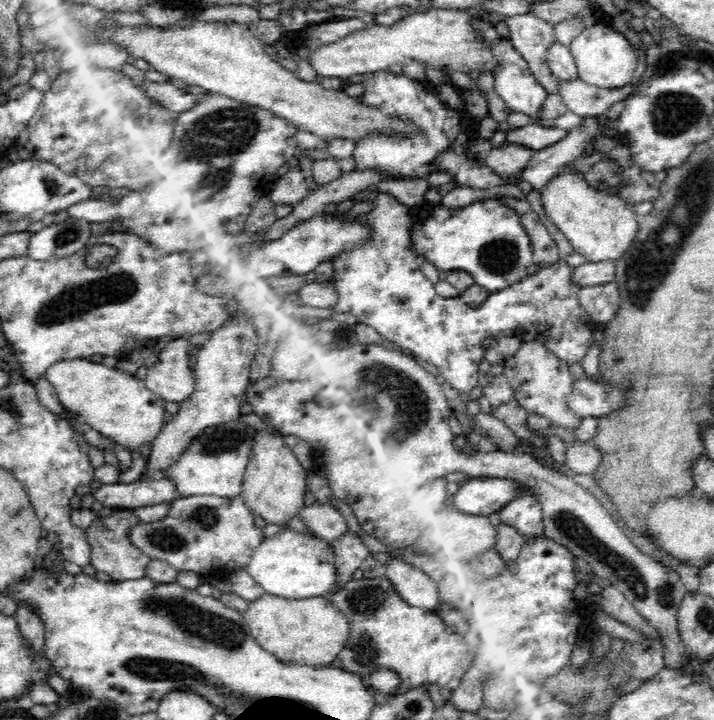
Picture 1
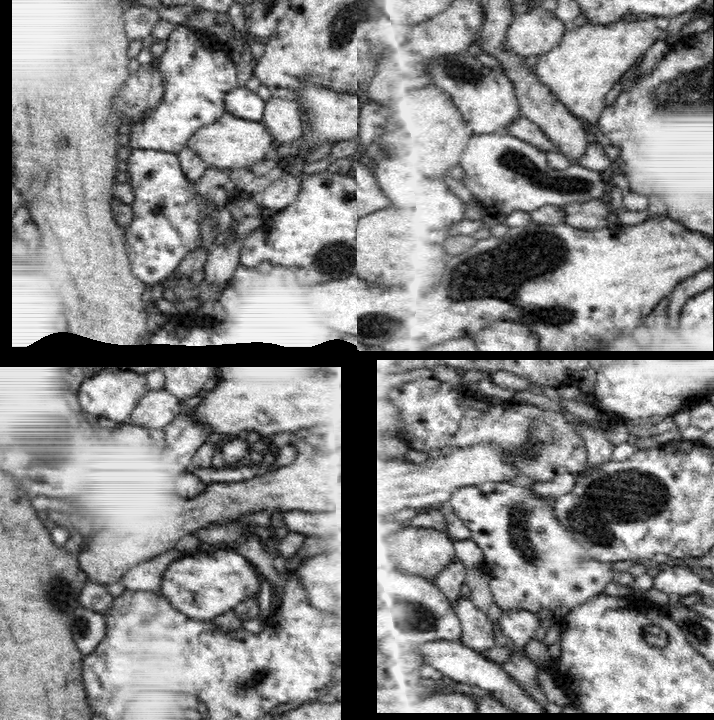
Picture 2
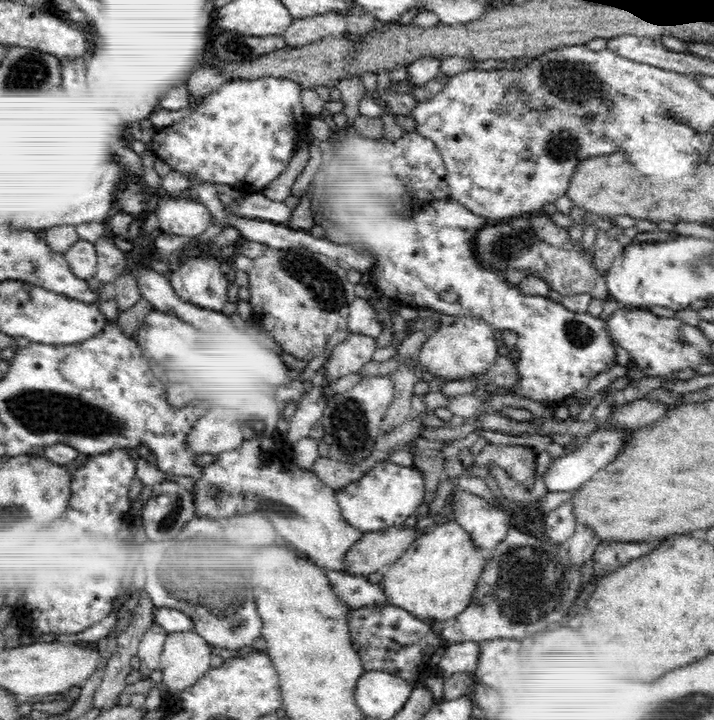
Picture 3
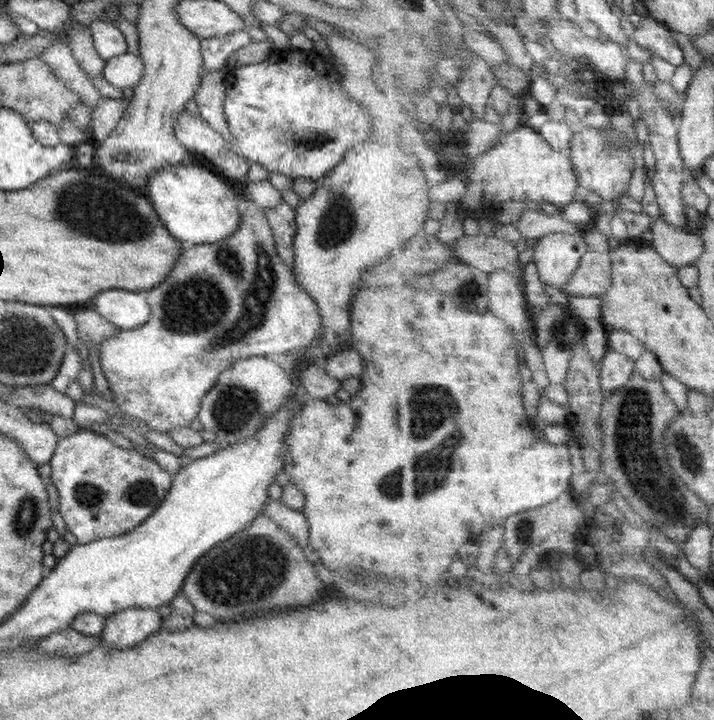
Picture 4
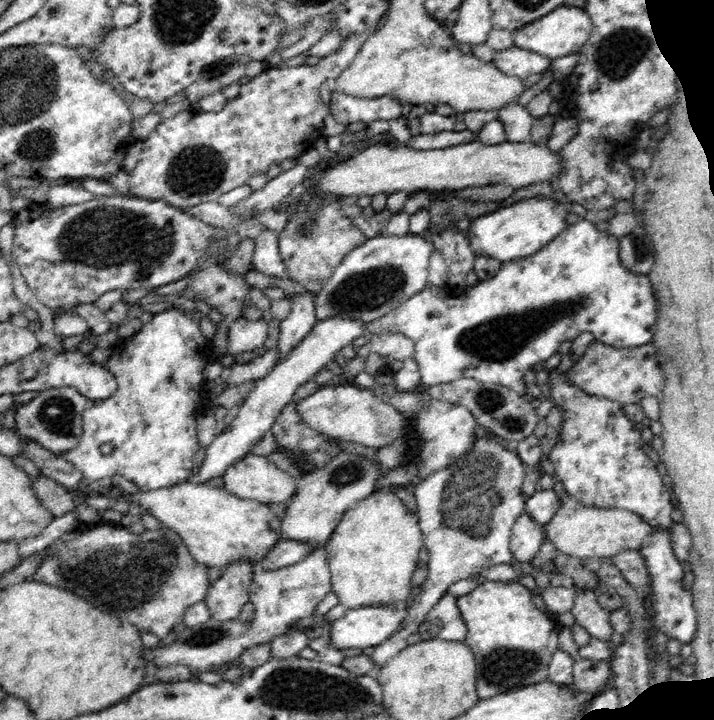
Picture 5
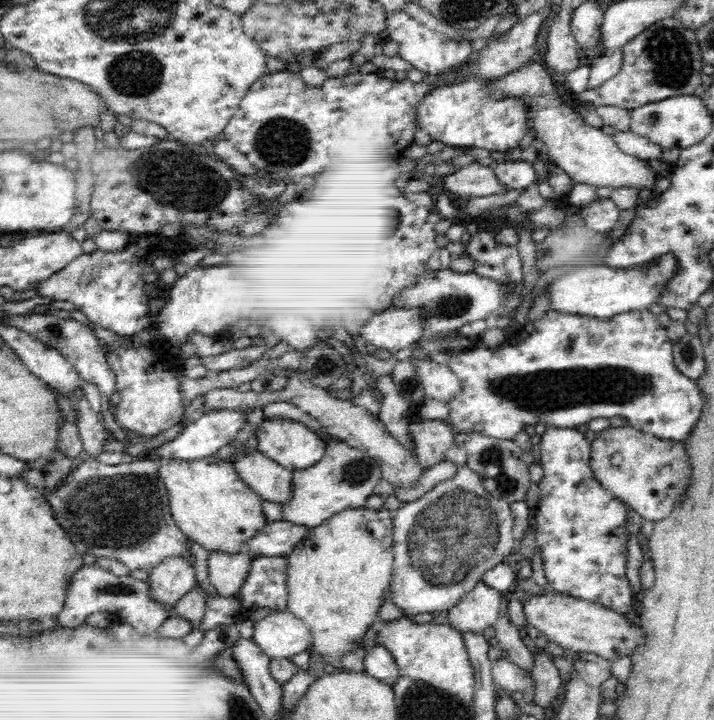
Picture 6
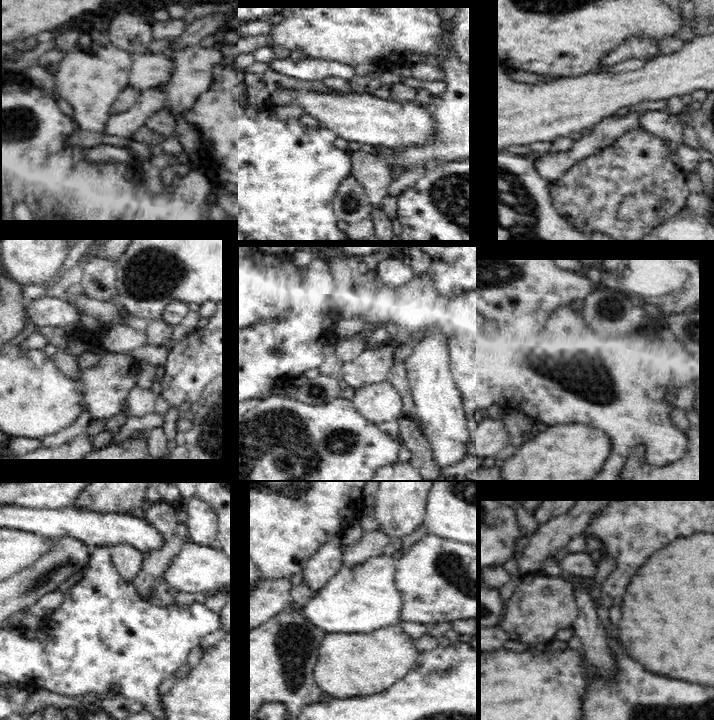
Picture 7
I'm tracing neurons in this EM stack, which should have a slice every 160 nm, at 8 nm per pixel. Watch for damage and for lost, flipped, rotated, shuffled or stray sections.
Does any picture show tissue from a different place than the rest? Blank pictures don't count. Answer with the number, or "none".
4

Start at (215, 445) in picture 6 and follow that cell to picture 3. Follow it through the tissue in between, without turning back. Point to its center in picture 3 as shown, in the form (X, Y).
(486, 527)

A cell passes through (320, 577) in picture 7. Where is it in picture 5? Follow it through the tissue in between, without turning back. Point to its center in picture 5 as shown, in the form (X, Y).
(446, 622)

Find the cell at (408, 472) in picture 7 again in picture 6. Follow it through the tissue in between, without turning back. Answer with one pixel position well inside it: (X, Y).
(336, 578)

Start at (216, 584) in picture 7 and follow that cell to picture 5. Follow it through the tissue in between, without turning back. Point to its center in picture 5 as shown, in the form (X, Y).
(579, 531)

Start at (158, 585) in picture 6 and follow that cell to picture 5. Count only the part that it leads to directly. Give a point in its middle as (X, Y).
(231, 591)

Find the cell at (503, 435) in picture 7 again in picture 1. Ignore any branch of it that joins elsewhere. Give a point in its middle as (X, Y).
(171, 378)

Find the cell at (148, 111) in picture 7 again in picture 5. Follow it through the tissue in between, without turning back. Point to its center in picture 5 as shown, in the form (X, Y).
(474, 24)

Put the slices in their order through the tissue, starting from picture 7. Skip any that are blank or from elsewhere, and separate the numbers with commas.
7, 1, 2, 5, 6, 3

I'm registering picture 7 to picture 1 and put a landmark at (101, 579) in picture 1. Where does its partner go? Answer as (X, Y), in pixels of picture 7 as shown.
(552, 648)

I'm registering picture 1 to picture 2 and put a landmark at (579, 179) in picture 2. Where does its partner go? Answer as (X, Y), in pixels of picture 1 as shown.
(125, 529)

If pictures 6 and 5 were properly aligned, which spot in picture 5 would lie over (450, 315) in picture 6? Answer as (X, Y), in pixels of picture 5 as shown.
(408, 282)

